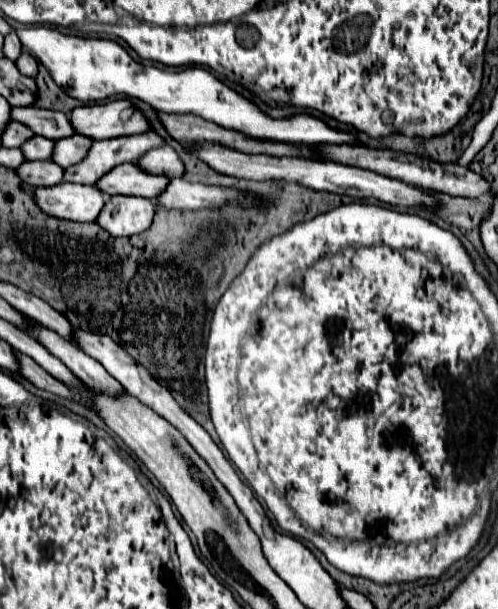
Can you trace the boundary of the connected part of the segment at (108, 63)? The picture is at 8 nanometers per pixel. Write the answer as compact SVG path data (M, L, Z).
M25 28L17 30L25 52L33 54L51 72L53 80L77 100L105 100L115 94L125 94L131 98L141 98L153 108L169 114L195 114L223 128L233 128L245 132L253 138L271 138L283 142L303 142L303 144L351 144L357 146L357 136L353 132L343 132L329 128L323 120L311 114L293 114L287 118L271 118L255 102L231 90L227 84L217 80L205 68L185 68L181 72L165 72L153 66L143 66L135 62L117 42L103 38L83 38L65 36L53 28Z

